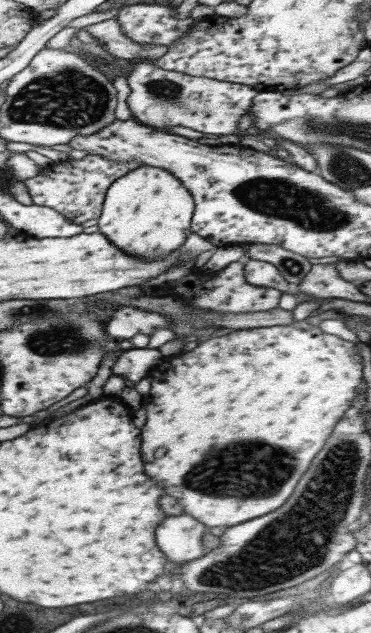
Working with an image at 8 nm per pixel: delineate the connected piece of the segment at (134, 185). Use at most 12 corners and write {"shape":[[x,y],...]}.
{"shape":[[143,165],[106,191],[98,233],[132,259],[170,255],[191,194]]}

